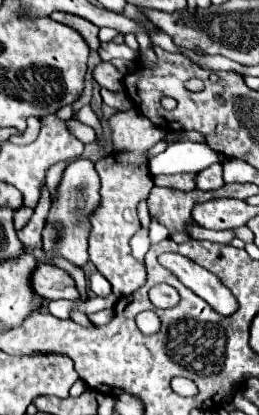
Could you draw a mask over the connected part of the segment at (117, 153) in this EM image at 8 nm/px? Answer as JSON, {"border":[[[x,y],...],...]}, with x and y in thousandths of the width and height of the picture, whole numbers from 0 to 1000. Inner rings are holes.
{"border":[[[494,263],[440,272],[409,292],[425,311],[425,340],[432,340],[432,369],[371,388],[371,412],[394,431],[386,451],[386,494],[347,518],[347,629],[371,639],[371,648],[425,677],[432,706],[463,716],[494,716],[525,696],[541,696],[564,677],[564,648],[548,634],[533,634],[510,619],[502,605],[502,571],[541,552],[533,528],[533,489],[548,480],[571,480],[579,455],[595,451],[579,407],[571,407],[571,359],[595,354],[641,320],[610,311],[571,282],[548,282],[533,263]]]}

